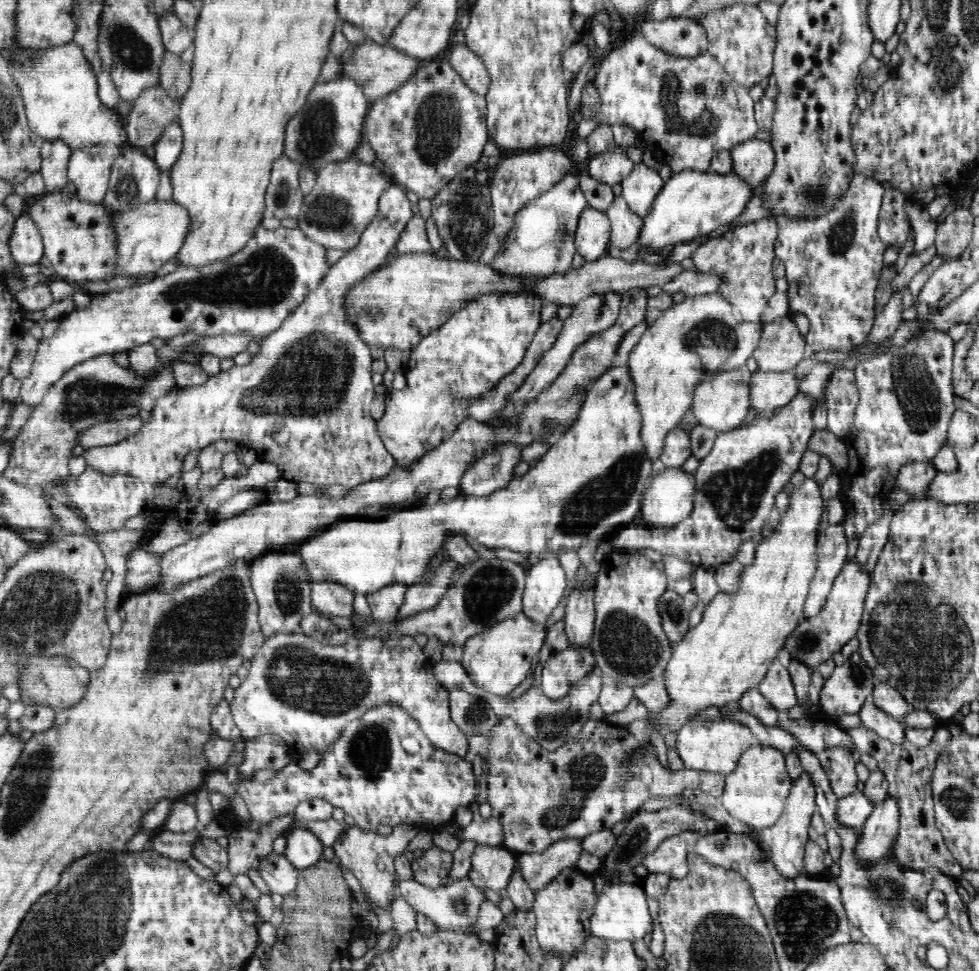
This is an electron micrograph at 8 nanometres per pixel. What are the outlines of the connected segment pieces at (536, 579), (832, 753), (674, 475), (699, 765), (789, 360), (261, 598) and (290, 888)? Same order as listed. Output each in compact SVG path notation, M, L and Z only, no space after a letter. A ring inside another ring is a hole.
M546 554L526 570L522 606L530 620L547 620L562 598L568 580L557 555Z
M833 746L815 754L826 771L834 795L848 796L857 790L858 775L853 752L844 746Z
M666 467L662 472L653 476L650 486L645 490L641 502L639 521L651 528L664 528L676 526L690 516L694 503L691 498L695 490L694 475L686 473L682 467Z
M692 720L678 730L676 743L686 770L728 775L737 767L741 754L756 744L756 740L750 727L740 722Z
M787 315L774 323L763 325L761 342L753 352L758 370L788 372L807 356L809 349L794 319Z
M275 548L252 560L250 582L258 603L258 622L266 637L300 632L303 616L314 612L312 582L298 554L276 552Z
M272 852L262 858L256 867L271 893L287 896L295 890L300 870L295 869L284 855Z

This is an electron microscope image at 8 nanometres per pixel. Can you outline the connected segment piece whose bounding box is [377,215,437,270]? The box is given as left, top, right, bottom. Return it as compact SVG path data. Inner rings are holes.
M413 215L407 221L407 226L399 236L399 240L394 244L394 248L386 254L386 258L377 267L382 270L384 266L392 264L396 258L400 258L406 254L434 254L432 244L429 242L428 234L426 233L425 220L421 216Z

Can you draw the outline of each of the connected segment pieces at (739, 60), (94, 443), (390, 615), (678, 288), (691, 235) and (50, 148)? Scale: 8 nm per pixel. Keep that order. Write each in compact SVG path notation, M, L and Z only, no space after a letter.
M736 3L714 9L700 22L707 32L709 52L722 64L727 74L738 84L749 89L772 75L775 50L775 26L768 23L757 5Z
M138 416L124 418L124 420L110 420L94 424L78 436L78 445L90 449L98 446L111 446L134 436L142 428L142 419Z
M389 584L376 592L366 594L366 602L370 605L371 616L378 620L393 621L400 612L407 591L405 584Z
M697 270L682 271L680 275L661 284L661 288L669 295L682 292L686 297L702 296L716 292L720 282L718 275L699 273Z
M686 170L671 176L655 197L650 210L644 216L644 228L636 238L638 244L652 254L656 248L684 245L686 241L704 240L720 226L738 219L753 198L754 188L743 183L731 173L714 174L699 170Z
M61 140L45 141L41 148L41 169L45 194L68 189L67 169L71 148Z

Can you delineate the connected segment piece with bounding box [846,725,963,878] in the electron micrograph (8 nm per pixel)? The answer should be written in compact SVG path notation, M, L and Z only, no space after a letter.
M939 725L935 728L932 742L924 747L918 747L906 740L900 744L892 744L889 740L878 736L878 733L864 726L848 728L846 731L855 742L857 751L870 754L877 760L879 769L886 775L889 796L893 796L898 803L899 829L890 849L899 867L902 870L920 872L928 866L933 866L946 876L960 878L963 868L955 861L952 853L948 850L942 833L935 823L935 804L932 789L935 760L942 752L943 746L951 738L949 730L944 725Z

